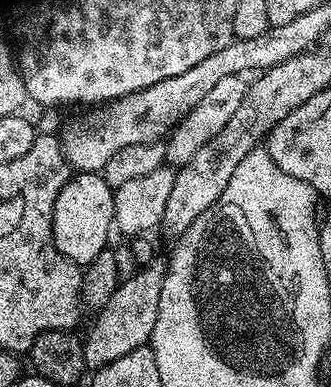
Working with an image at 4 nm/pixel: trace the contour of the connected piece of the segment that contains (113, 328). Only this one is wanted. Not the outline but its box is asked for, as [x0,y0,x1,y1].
[82,259,167,370]

